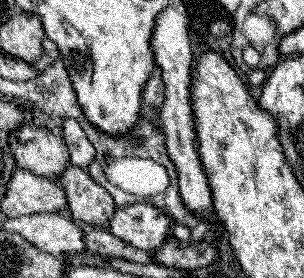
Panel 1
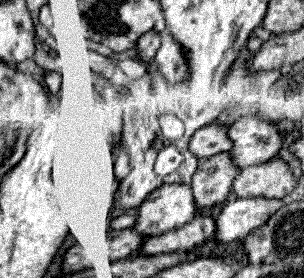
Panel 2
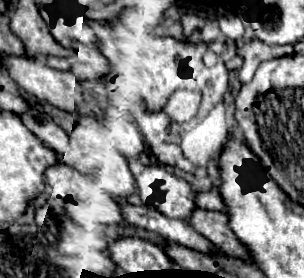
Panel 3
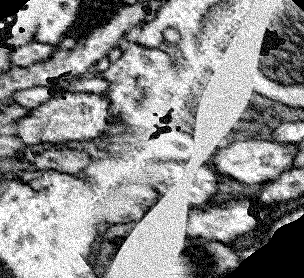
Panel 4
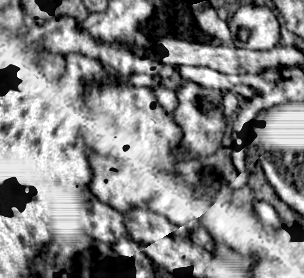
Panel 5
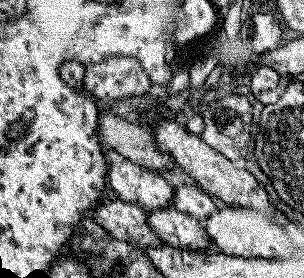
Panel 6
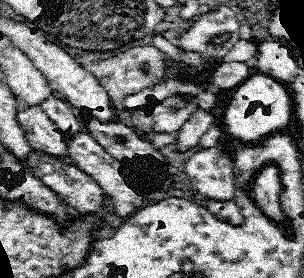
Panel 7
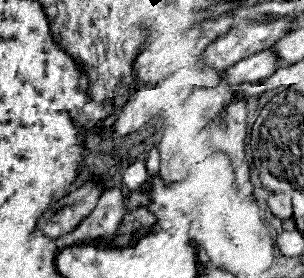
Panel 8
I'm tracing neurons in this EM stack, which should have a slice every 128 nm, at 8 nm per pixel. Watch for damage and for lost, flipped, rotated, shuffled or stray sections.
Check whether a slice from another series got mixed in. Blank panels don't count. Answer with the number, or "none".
none

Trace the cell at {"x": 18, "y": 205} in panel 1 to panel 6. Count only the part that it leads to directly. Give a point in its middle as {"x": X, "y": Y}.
{"x": 124, "y": 221}

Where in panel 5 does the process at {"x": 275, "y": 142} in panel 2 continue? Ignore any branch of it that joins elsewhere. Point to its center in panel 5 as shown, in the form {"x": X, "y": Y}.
{"x": 115, "y": 184}

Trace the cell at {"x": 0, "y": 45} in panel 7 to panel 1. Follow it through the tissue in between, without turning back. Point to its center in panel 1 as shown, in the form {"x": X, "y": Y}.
{"x": 143, "y": 226}

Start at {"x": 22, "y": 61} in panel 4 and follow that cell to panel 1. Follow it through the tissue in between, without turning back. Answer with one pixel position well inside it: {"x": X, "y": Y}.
{"x": 153, "y": 91}

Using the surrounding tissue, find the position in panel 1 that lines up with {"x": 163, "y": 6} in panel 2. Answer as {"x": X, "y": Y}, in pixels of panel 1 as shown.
{"x": 162, "y": 12}

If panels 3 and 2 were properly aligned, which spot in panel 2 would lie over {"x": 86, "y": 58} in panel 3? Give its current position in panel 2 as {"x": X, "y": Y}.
{"x": 238, "y": 73}

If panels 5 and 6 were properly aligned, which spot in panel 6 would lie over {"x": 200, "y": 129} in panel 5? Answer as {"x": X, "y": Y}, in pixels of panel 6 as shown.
{"x": 212, "y": 135}

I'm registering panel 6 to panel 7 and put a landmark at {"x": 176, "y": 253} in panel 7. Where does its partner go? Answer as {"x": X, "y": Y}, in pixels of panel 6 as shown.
{"x": 50, "y": 143}

